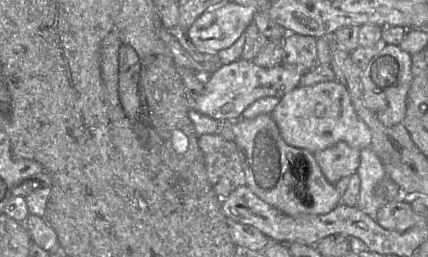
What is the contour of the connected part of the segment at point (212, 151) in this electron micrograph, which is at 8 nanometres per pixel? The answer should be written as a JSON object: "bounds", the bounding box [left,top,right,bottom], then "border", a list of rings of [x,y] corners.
{"bounds":[199,134,246,199],"border":[[[204,134],[199,137],[207,175],[220,199],[227,198],[235,189],[245,186],[246,176],[242,158],[234,141],[218,134]]]}

